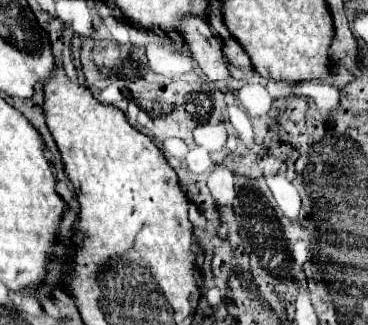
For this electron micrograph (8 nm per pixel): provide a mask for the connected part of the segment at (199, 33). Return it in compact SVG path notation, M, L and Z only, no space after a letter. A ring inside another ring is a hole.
M186 19L180 25L188 49L208 81L228 81L232 79L228 71L228 63L222 51L220 35L202 19Z

